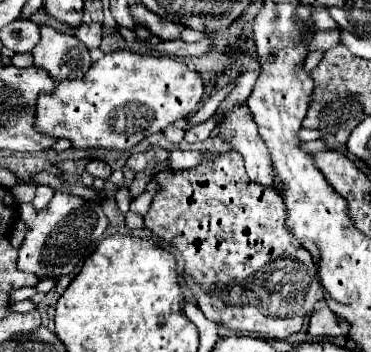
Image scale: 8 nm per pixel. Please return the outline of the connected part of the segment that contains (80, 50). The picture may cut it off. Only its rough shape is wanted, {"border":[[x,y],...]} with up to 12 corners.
{"border":[[41,26],[35,68],[55,82],[83,78],[89,50],[75,34]]}

